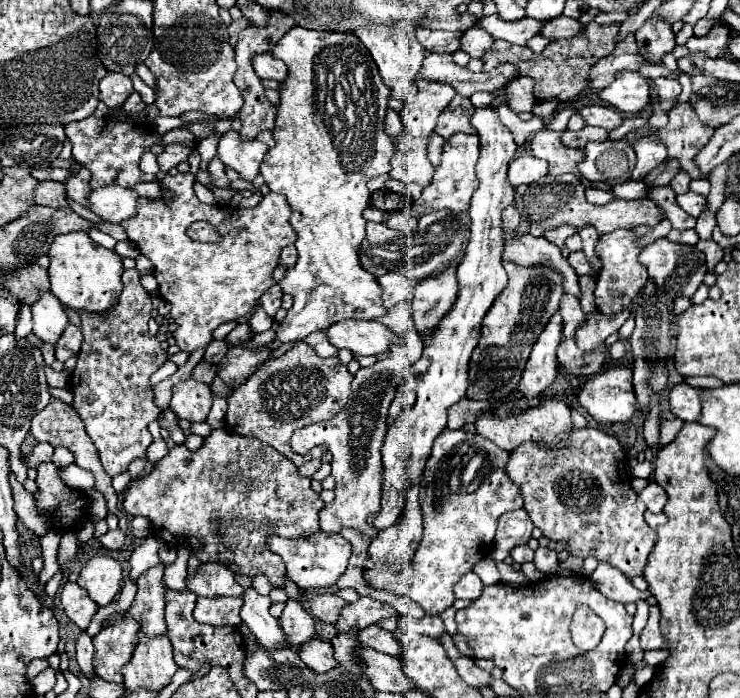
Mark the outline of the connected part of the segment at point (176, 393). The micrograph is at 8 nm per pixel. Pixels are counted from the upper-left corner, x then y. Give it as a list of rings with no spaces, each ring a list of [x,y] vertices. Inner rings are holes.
[[[186,379],[172,389],[170,409],[188,421],[206,421],[212,407],[210,387],[196,379]]]

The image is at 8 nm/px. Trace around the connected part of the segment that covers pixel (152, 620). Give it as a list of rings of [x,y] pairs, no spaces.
[[[164,565],[152,567],[138,577],[138,593],[130,605],[130,615],[142,625],[146,637],[162,637],[168,633],[164,621]]]

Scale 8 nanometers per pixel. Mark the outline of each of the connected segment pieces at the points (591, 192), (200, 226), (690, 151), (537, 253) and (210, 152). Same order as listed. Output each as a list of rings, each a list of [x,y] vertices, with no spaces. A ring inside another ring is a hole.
[[[599,188],[585,190],[586,200],[594,204],[605,204],[615,199],[615,196],[610,191],[605,191]]]
[[[200,221],[200,223],[194,223],[190,229],[188,229],[188,235],[196,241],[206,241],[206,243],[212,243],[212,241],[218,241],[218,233],[214,231],[214,227],[210,227],[208,223]]]
[[[690,103],[676,104],[668,117],[668,125],[664,129],[658,129],[658,137],[668,147],[668,157],[678,159],[682,163],[682,169],[692,179],[700,179],[698,167],[692,159],[708,143],[714,131],[700,123],[694,109],[690,109]]]
[[[532,235],[508,237],[502,257],[504,257],[504,261],[512,261],[516,265],[526,265],[526,267],[542,265],[542,267],[550,267],[550,269],[562,273],[564,293],[580,299],[580,287],[578,287],[576,271],[562,257],[560,249],[554,243],[546,241],[544,237],[532,237]]]
[[[220,133],[216,135],[210,135],[210,137],[204,137],[198,141],[198,153],[200,153],[200,169],[202,171],[208,171],[208,163],[210,159],[216,155],[216,147],[218,147],[218,137],[222,137]]]

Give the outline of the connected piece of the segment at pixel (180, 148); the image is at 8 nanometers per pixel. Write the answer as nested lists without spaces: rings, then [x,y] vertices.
[[[170,143],[164,147],[164,151],[156,157],[160,171],[168,173],[170,169],[178,167],[180,163],[188,163],[188,155],[196,149],[196,145],[178,145],[178,143]]]

